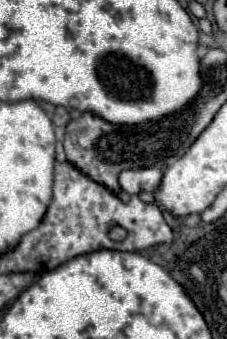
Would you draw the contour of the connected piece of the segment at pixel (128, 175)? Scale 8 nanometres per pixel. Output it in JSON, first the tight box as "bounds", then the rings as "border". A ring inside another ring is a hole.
{"bounds":[120,167,162,195],"border":[[[158,167],[148,169],[128,169],[120,175],[120,187],[128,195],[138,195],[140,191],[154,191],[162,179],[162,171]]]}

